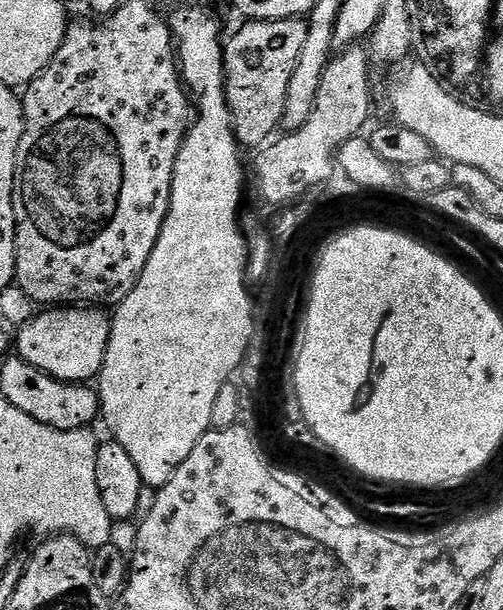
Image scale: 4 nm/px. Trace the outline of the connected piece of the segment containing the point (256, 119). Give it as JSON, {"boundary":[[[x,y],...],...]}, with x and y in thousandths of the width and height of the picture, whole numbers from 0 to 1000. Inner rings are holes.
{"boundary":[[[561,30],[549,36],[491,33],[481,39],[485,43],[459,64],[451,62],[443,77],[443,148],[451,152],[451,182],[459,187],[469,233],[483,243],[515,243],[549,218],[547,211],[557,211],[567,184],[567,151],[583,126],[583,111],[590,111],[590,92],[598,92],[598,79],[606,74],[610,39],[602,30]]]}

